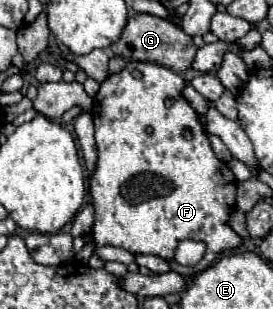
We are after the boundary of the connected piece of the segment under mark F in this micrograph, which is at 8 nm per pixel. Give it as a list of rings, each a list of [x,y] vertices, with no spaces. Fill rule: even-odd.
[[[129,61],[123,71],[109,75],[93,101],[95,141],[97,141],[97,165],[89,181],[89,193],[95,209],[95,223],[91,229],[93,243],[97,247],[113,245],[131,253],[151,253],[167,259],[169,267],[185,277],[193,277],[207,269],[215,259],[229,249],[237,249],[243,239],[229,227],[229,215],[235,211],[237,179],[213,153],[207,133],[193,111],[193,107],[181,97],[185,81],[169,67],[145,61]],[[151,127],[151,135],[147,133]],[[191,129],[193,137],[185,139],[183,131]],[[183,239],[203,241],[207,251],[195,267],[183,267],[175,261],[173,251]]]

